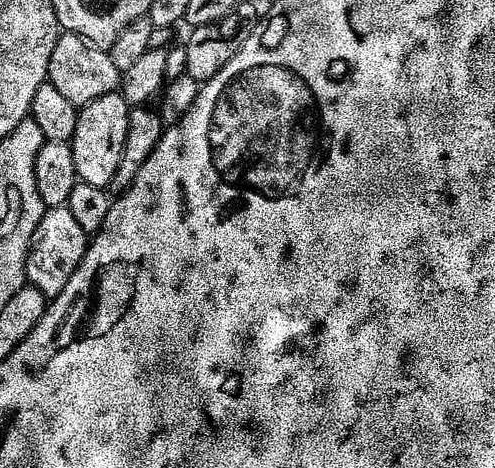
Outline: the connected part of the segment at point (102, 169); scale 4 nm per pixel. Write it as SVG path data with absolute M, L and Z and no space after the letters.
M122 93L105 95L79 110L72 146L81 182L109 188L110 182L116 177L116 169L120 169L120 161L124 157L131 110L131 104Z

